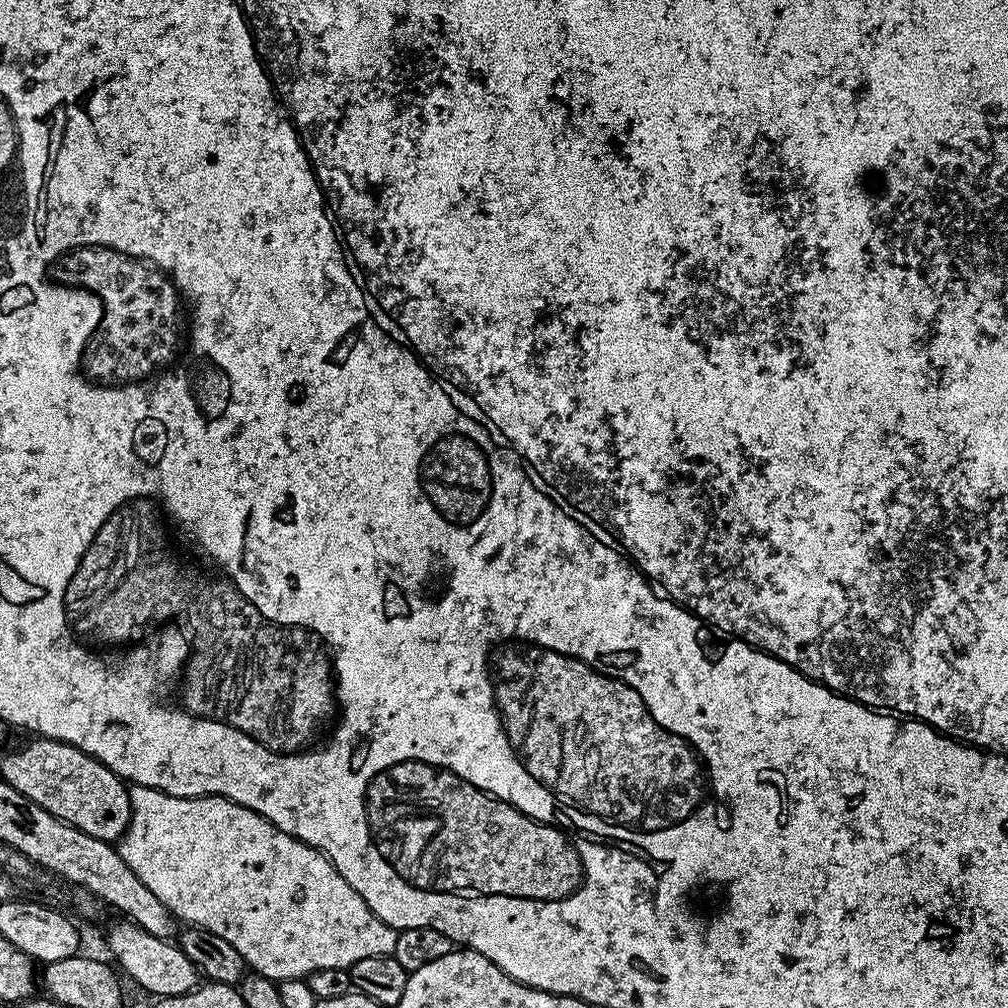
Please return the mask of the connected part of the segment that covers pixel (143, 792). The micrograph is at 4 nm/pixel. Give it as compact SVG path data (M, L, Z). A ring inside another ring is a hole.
M141 784L131 785L128 797L132 807L132 817L124 835L118 841L118 851L126 862L126 866L130 866L130 870L134 870L134 874L138 874L138 878L144 883L146 890L152 891L158 897L158 902L165 904L177 921L188 926L210 930L214 934L218 934L218 938L226 938L226 942L230 942L230 946L234 946L234 950L238 950L238 954L242 954L245 965L251 971L277 982L303 980L320 968L347 970L354 962L359 962L362 958L392 955L396 945L397 929L382 922L382 918L378 918L378 914L374 914L374 910L370 910L370 906L366 906L362 894L358 894L358 890L354 890L354 886L350 886L350 882L346 882L346 878L342 878L342 874L338 874L332 861L323 852L311 848L310 845L302 843L298 838L294 838L282 830L278 830L278 826L274 826L254 810L227 800L225 796L171 796Z

